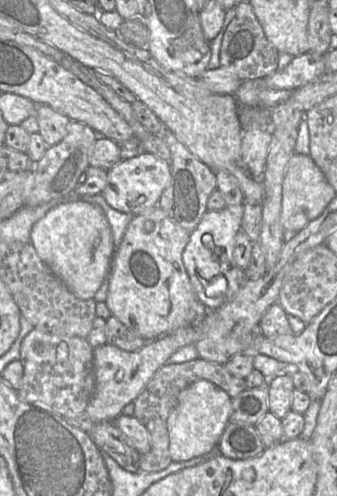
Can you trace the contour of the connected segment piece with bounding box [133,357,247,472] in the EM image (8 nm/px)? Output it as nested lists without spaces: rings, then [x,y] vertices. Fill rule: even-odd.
[[[200,357],[184,363],[163,365],[133,401],[134,417],[146,427],[151,436],[151,450],[140,457],[141,472],[159,472],[172,462],[169,452],[167,420],[177,405],[179,394],[198,380],[207,380],[215,384],[227,392],[232,399],[247,388],[246,380],[229,373],[224,365],[203,360]]]

